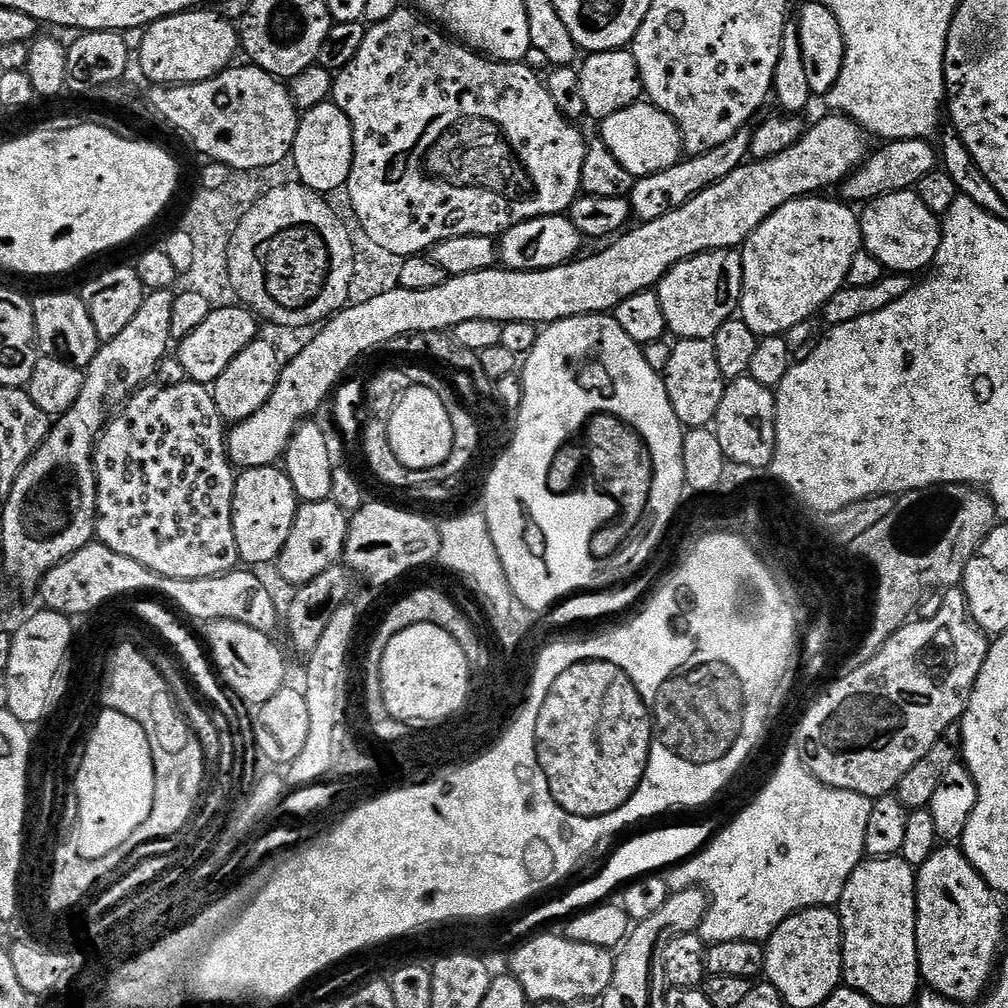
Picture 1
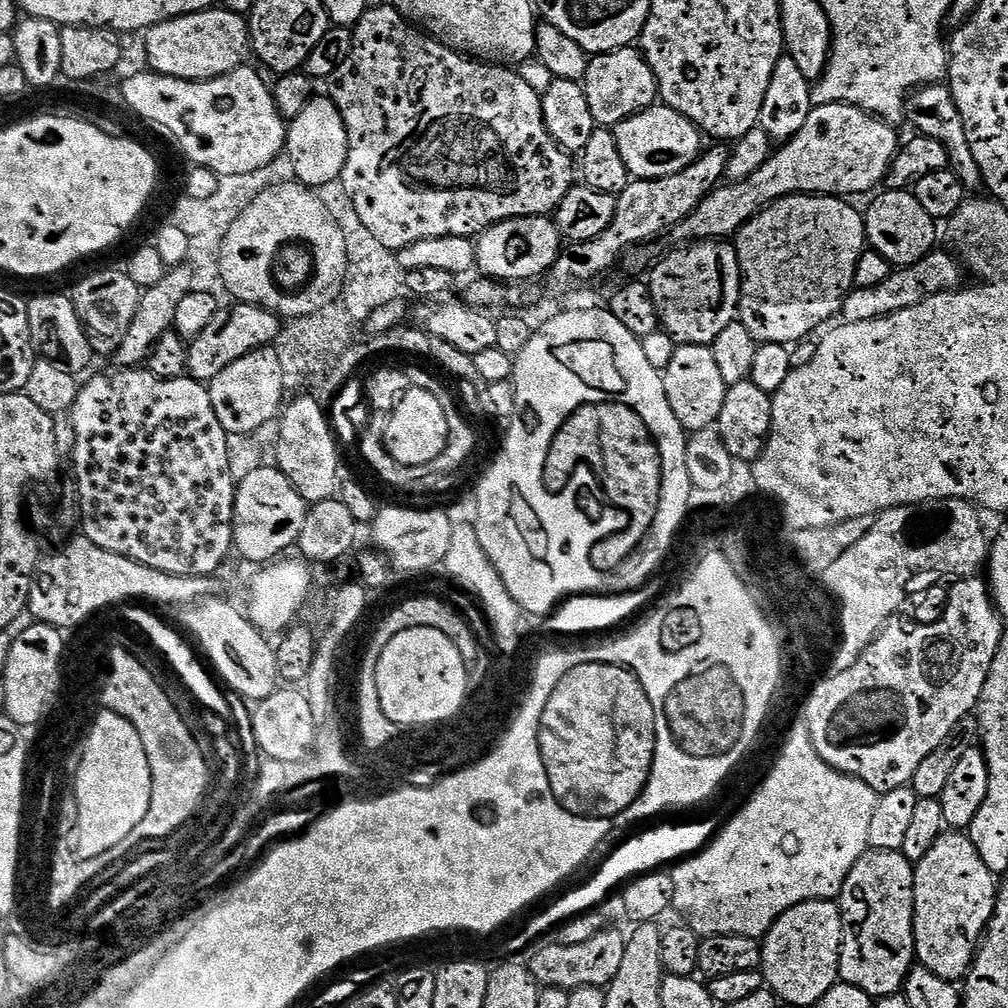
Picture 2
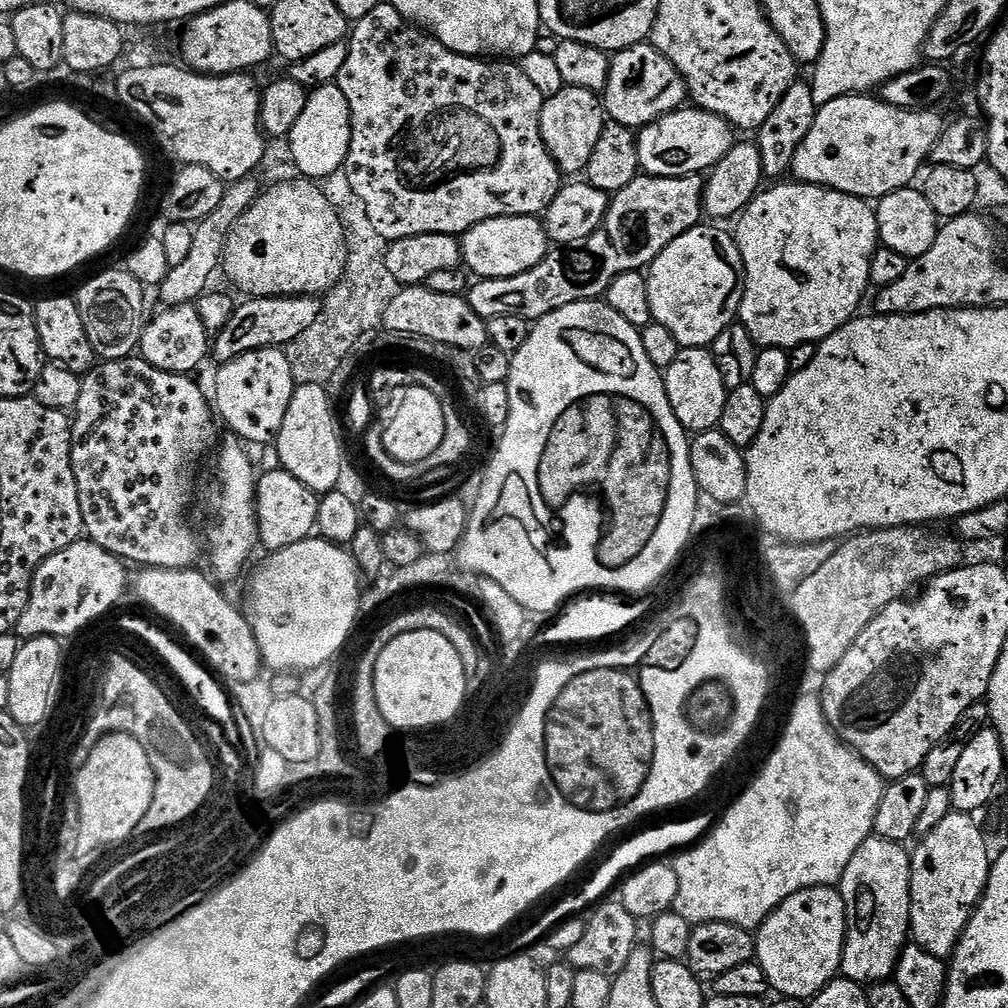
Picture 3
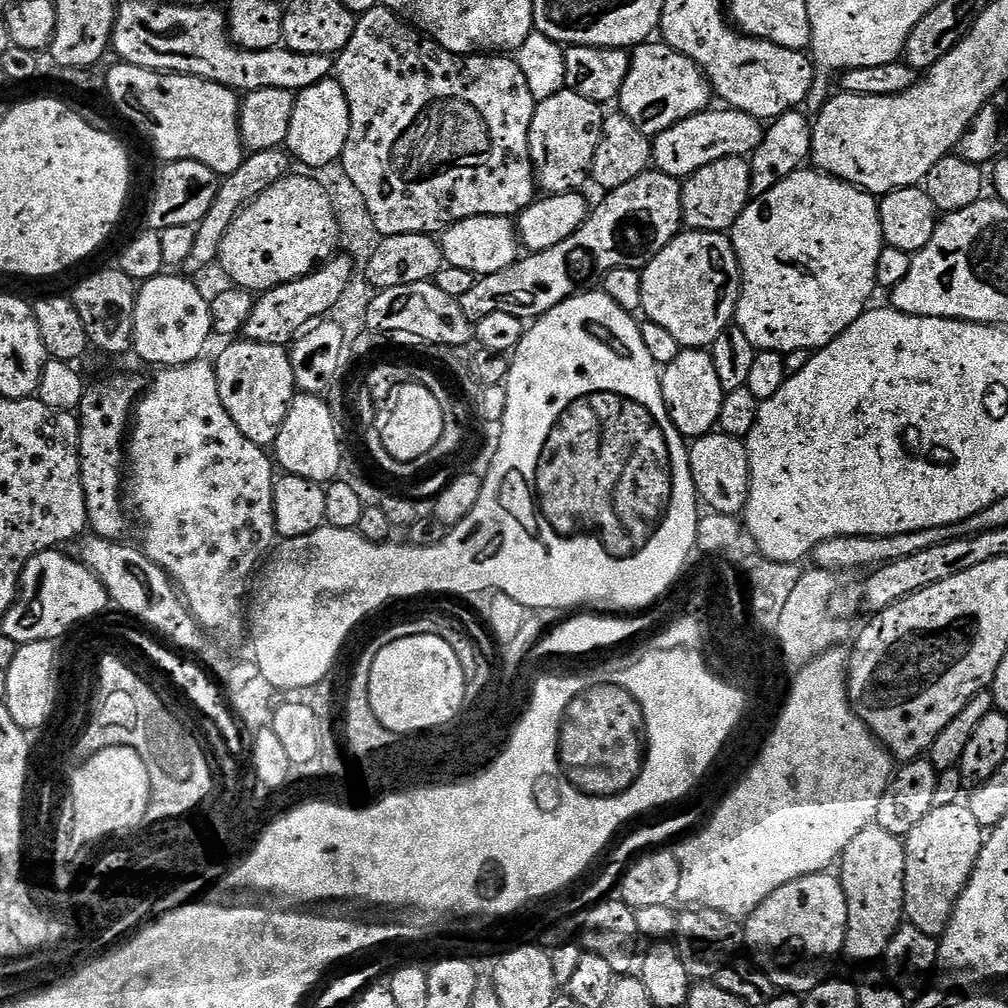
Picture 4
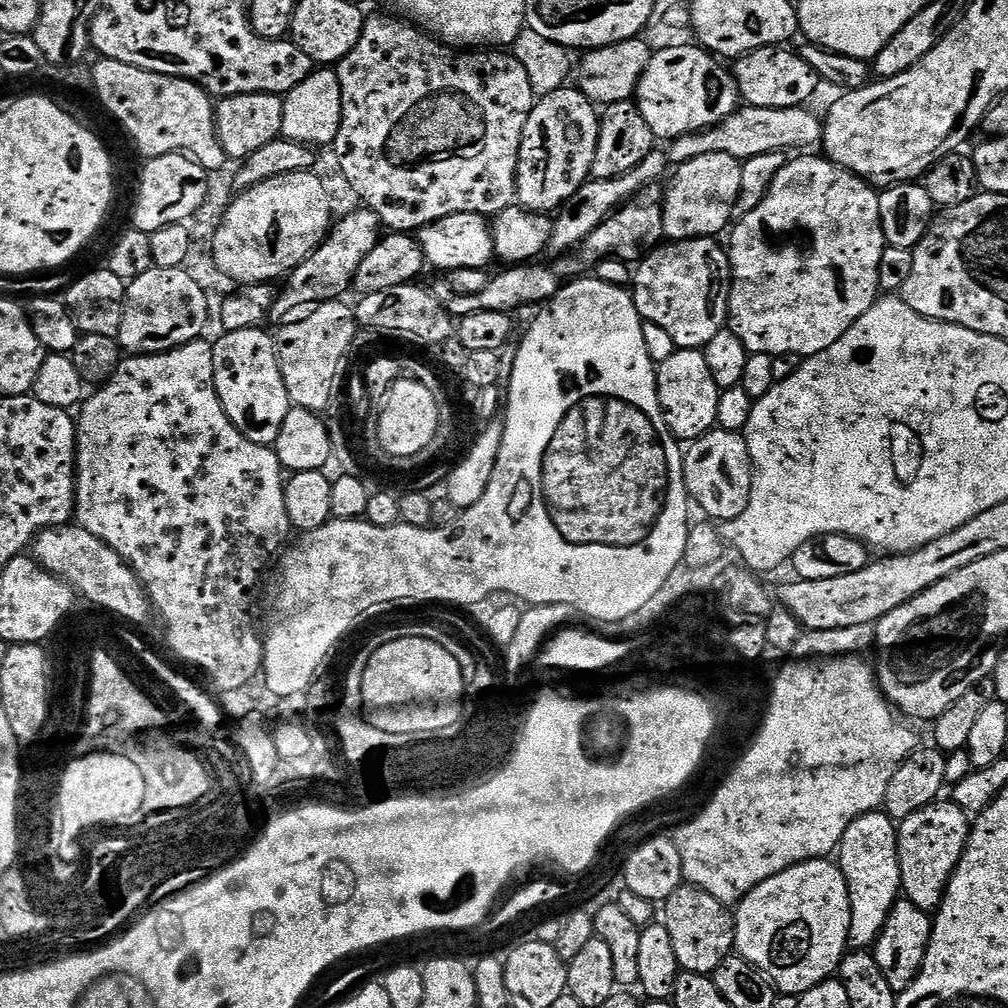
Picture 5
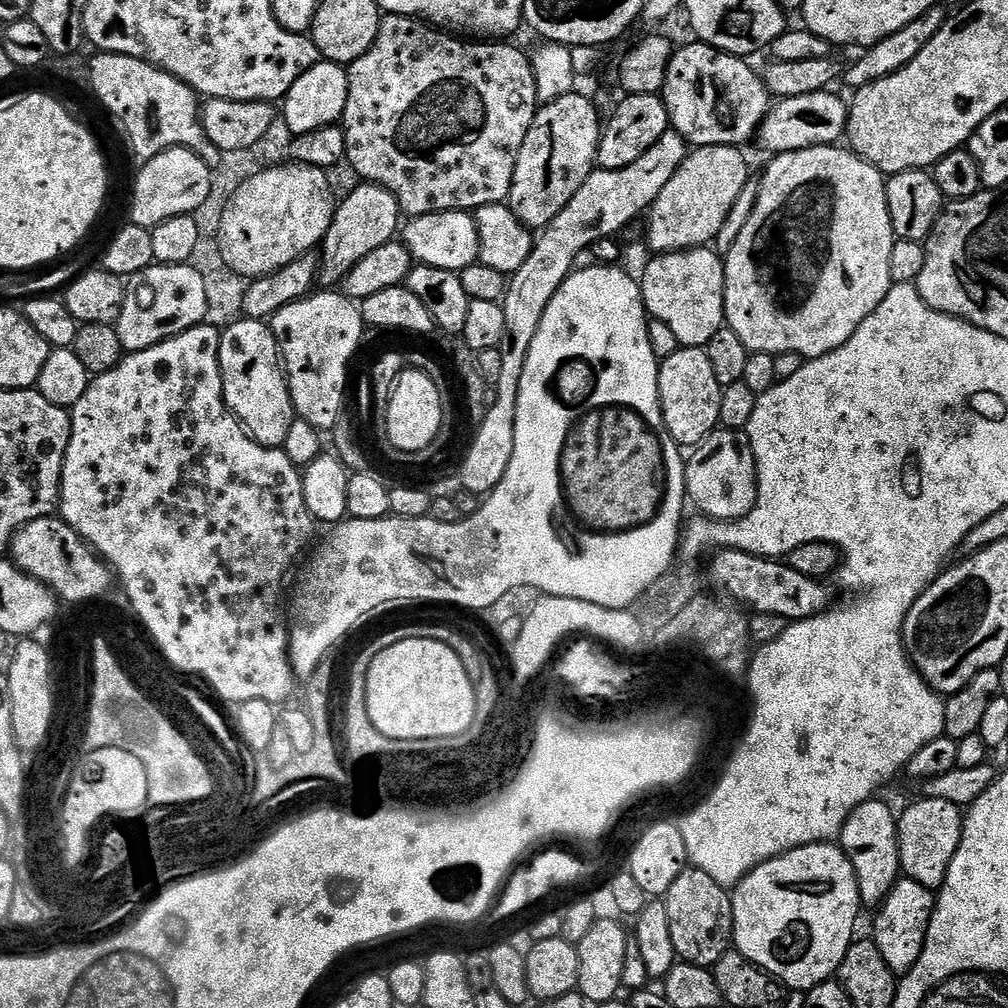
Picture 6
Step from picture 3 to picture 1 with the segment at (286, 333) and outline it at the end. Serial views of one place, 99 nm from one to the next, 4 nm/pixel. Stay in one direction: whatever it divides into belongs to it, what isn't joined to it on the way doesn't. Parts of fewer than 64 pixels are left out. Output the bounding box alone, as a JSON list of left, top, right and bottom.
[178,306,258,386]

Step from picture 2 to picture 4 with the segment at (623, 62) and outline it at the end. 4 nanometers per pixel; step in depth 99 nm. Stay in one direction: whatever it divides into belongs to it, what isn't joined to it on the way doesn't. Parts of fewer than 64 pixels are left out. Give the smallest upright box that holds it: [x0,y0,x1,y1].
[618,43,714,138]

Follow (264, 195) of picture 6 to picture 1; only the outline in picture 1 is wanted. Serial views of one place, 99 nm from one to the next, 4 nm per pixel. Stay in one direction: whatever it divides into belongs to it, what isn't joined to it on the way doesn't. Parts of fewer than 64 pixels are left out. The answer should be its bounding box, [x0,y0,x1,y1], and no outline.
[228,182,342,328]

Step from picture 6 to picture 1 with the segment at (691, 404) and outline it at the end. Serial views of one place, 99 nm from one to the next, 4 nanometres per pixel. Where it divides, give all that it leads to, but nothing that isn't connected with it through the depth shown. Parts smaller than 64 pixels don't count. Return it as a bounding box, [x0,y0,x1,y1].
[662,339,726,429]

